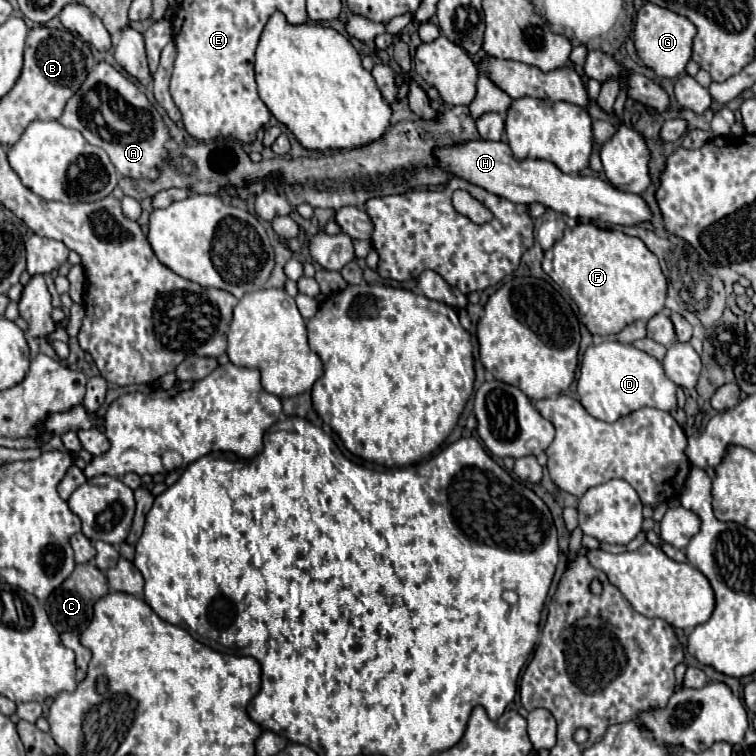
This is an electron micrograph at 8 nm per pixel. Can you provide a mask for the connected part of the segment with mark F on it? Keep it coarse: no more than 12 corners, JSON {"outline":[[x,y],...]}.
{"outline":[[567,229],[543,270],[593,335],[663,311],[667,279],[637,237]]}

